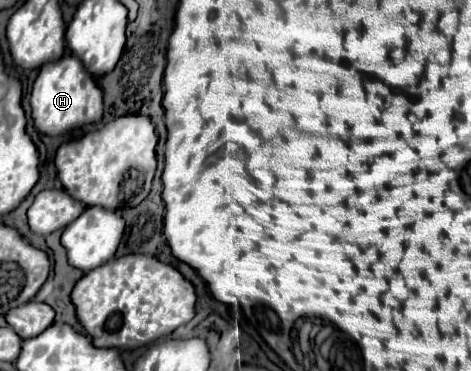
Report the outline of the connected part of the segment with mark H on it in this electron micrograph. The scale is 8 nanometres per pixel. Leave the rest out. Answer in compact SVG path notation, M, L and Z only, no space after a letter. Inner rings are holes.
M65 54L61 60L49 62L39 70L29 102L33 110L33 126L45 136L61 136L87 124L95 124L103 118L101 88L73 54Z

